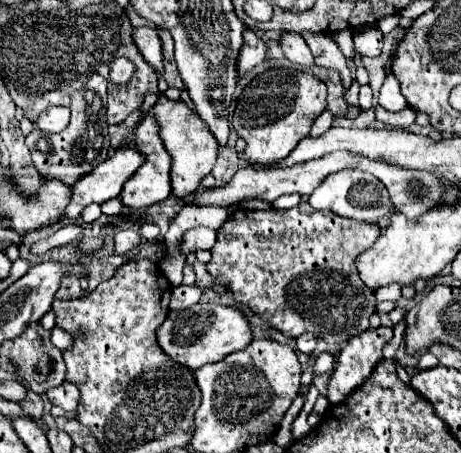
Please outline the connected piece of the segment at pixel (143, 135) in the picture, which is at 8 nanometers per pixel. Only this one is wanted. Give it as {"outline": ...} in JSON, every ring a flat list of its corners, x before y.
{"outline":[[147,114,137,124,135,150,141,150,141,154,145,154,145,166,141,166,141,170,137,170,137,174,133,174,133,178,129,178,125,182,123,192,121,192,123,206,129,206,129,208,145,208,145,206,163,202,171,194,171,182,169,182,171,156,167,154,167,150,163,146,163,140,159,136,159,126,157,126,157,120,155,120,153,114]]}

